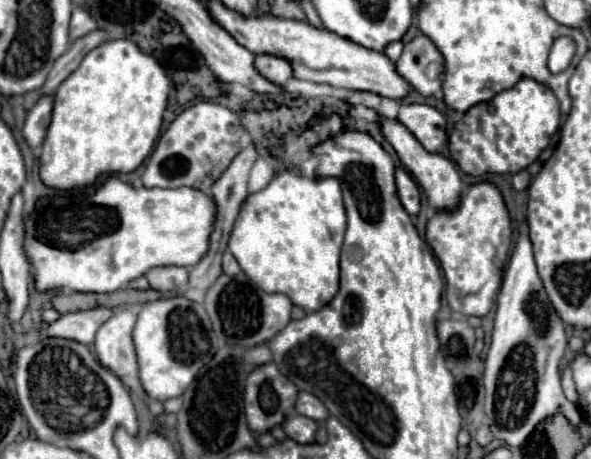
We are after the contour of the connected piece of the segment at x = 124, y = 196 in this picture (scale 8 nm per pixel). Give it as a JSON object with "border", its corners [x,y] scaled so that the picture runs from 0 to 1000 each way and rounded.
{"border":[[[186,381],[162,416],[156,420],[146,420],[146,416],[135,416],[135,412],[125,412],[125,416],[98,416],[91,425],[78,425],[78,429],[68,429],[64,442],[61,442],[61,455],[41,477],[41,551],[47,556],[47,573],[51,573],[51,586],[58,595],[58,625],[61,634],[68,638],[78,638],[78,634],[91,634],[91,630],[105,630],[105,634],[132,634],[132,638],[186,638],[186,634],[196,634],[210,621],[217,621],[223,608],[234,608],[240,603],[250,586],[257,582],[271,582],[271,577],[308,577],[308,582],[325,582],[332,577],[342,556],[349,551],[352,542],[352,512],[362,495],[362,464],[365,464],[365,447],[362,438],[345,425],[342,416],[335,412],[321,412],[321,407],[301,407],[301,412],[291,412],[291,407],[281,407],[281,412],[271,412],[271,407],[257,407],[257,412],[247,412],[247,407],[223,407],[210,394],[203,394],[200,386]]]}

